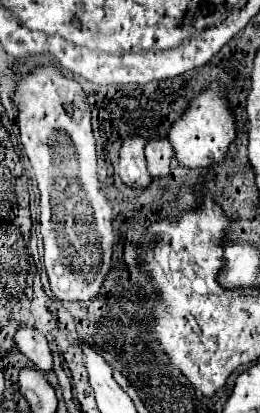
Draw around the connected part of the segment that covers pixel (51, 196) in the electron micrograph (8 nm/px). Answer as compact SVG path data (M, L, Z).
M43 65L17 85L17 125L41 189L41 235L51 291L61 301L91 301L111 271L115 245L113 207L101 191L97 151L91 131L91 109L81 85L61 75L55 65Z

